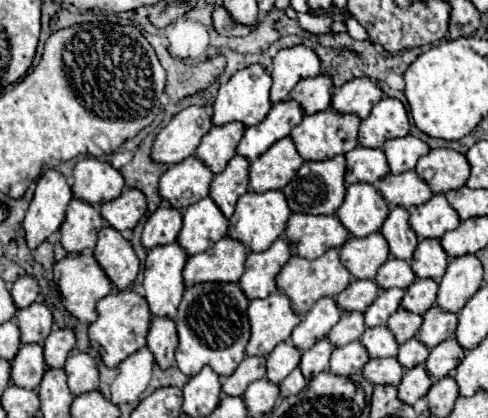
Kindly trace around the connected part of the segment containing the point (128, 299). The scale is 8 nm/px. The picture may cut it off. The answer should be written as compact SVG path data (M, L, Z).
M118 290L118 292L104 296L102 300L98 300L96 310L98 310L98 318L90 324L88 338L90 338L90 344L96 346L104 364L108 364L108 368L118 366L130 354L134 354L146 346L146 334L150 328L152 312L148 308L148 302L144 300L144 296L140 296L132 290Z

